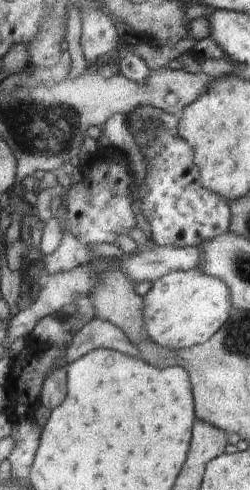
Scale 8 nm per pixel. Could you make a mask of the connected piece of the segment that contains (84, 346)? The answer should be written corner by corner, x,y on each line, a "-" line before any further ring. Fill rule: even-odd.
95,317
72,334
72,344
67,347
67,361
72,363
98,348
110,348
132,357
141,357
138,348
119,327

